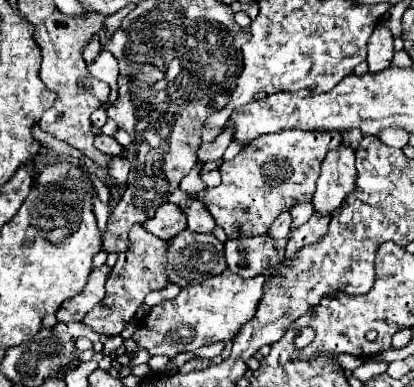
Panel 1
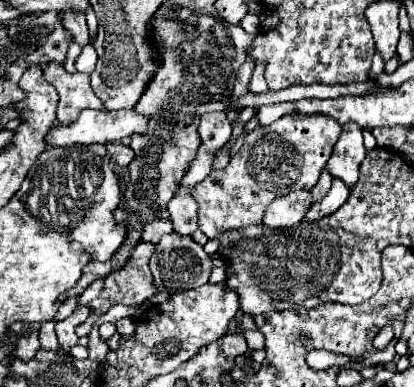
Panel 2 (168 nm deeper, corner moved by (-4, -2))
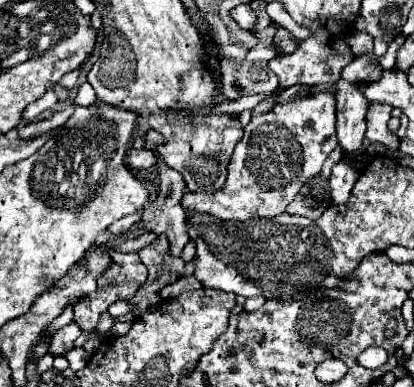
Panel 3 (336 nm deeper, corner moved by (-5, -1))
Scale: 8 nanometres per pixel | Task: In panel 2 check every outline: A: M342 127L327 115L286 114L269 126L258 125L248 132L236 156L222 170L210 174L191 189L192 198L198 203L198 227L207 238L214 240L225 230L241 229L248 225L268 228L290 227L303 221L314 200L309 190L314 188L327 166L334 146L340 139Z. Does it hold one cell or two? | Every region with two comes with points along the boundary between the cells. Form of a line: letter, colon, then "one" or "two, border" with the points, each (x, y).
A: two, border (308, 190), (298, 189), (289, 191), (274, 199), (264, 209), (263, 224)

